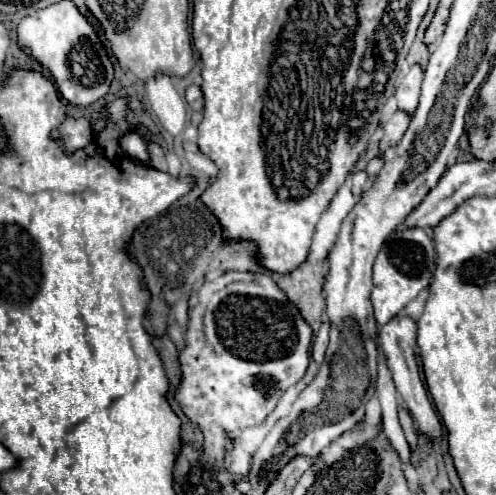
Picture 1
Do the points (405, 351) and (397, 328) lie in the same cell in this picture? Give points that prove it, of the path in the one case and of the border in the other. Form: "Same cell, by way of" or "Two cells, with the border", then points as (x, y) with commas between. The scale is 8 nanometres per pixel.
Same cell, by way of (407, 337)

